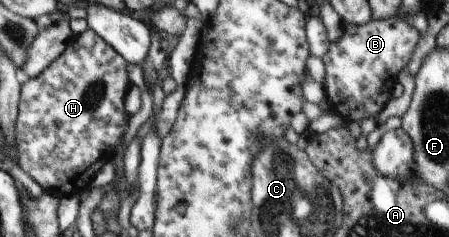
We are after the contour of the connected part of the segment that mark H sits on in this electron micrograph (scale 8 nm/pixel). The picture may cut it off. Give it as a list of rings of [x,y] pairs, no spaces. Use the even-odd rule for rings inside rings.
[[[91,29],[69,39],[61,56],[37,78],[20,86],[16,120],[18,166],[43,192],[61,197],[79,195],[113,157],[121,135],[129,123],[127,92],[131,87],[127,62]]]

